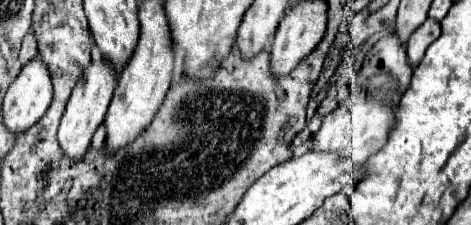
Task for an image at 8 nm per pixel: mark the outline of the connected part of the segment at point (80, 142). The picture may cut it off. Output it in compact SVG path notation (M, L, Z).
M92 59L90 67L86 67L86 71L84 71L84 77L72 89L62 123L58 127L58 145L64 153L64 157L68 157L70 161L82 161L84 153L88 151L90 139L92 139L94 131L102 125L104 115L108 111L108 105L112 101L114 85L116 85L116 71L106 61Z

